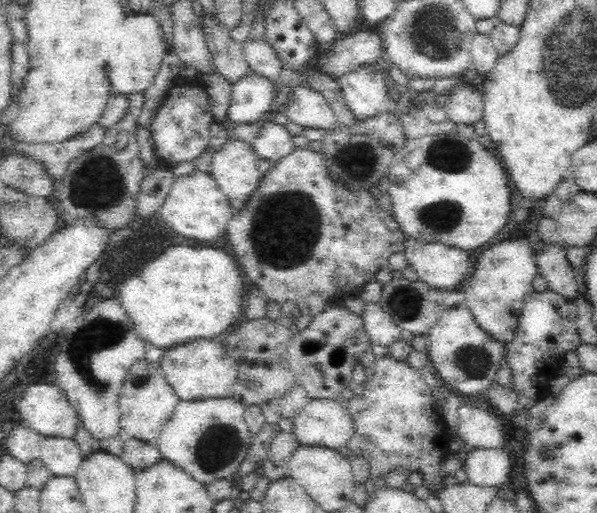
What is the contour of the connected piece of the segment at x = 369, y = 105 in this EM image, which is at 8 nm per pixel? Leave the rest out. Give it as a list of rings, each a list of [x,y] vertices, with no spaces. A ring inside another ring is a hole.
[[[364,64],[342,72],[336,79],[356,114],[375,116],[379,112],[387,95],[387,75]]]

